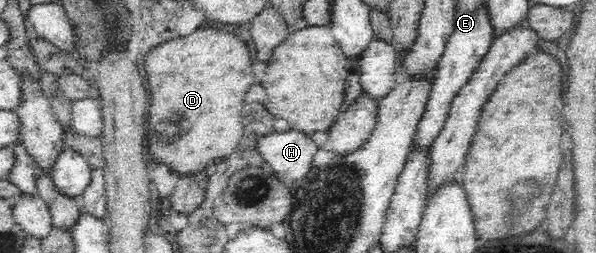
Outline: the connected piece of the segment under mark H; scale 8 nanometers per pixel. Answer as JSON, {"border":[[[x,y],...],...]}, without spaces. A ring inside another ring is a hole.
{"border":[[[290,129],[261,135],[256,149],[281,180],[302,181],[312,169],[319,148],[307,133]]]}

